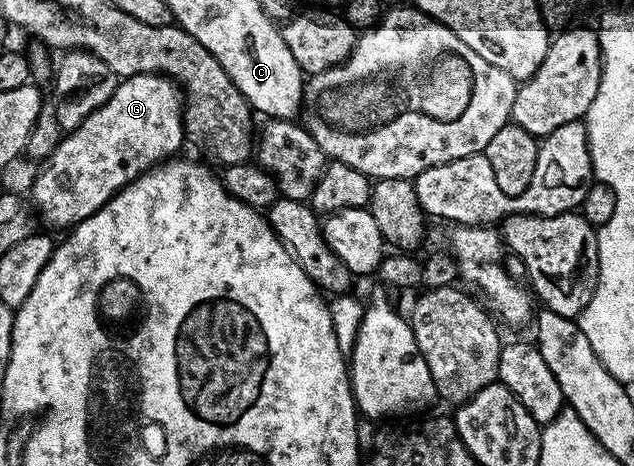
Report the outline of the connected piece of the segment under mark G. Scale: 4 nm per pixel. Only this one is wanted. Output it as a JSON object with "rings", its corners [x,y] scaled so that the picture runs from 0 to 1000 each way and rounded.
{"rings":[[[229,155],[188,170],[177,210],[103,285],[88,322],[65,345],[66,363],[54,378],[46,421],[58,461],[85,489],[109,491],[151,459],[197,395],[243,354],[279,337],[290,311],[289,230],[285,189],[263,163]]]}

